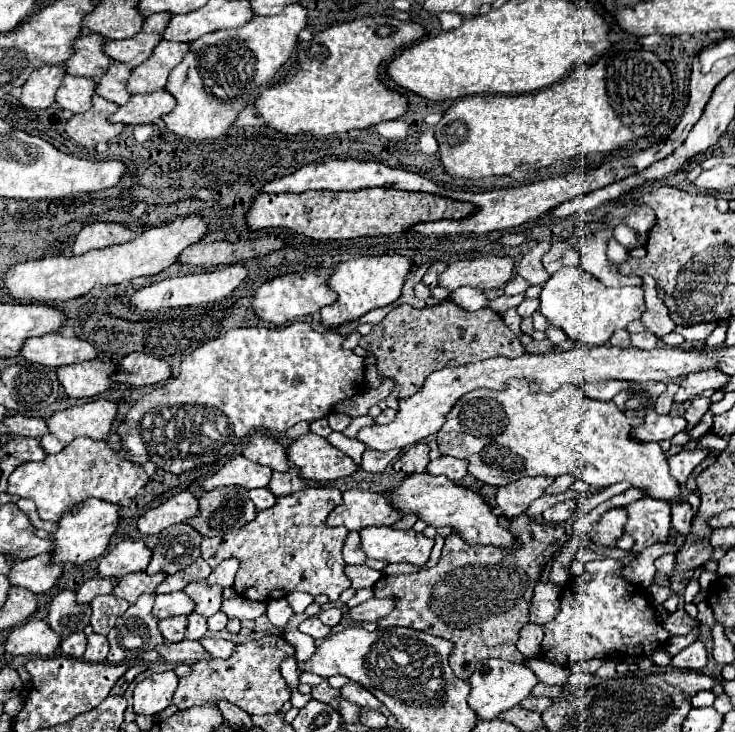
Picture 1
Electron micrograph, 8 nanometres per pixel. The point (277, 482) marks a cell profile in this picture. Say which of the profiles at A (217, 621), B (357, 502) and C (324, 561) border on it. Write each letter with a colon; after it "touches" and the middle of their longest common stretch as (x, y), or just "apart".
A: apart
B: apart
C: touches (293, 493)

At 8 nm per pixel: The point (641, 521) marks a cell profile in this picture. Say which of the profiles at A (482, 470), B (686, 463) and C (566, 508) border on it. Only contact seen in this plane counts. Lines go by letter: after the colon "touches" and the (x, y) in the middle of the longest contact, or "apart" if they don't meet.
A: touches (657, 498)
B: apart
C: apart

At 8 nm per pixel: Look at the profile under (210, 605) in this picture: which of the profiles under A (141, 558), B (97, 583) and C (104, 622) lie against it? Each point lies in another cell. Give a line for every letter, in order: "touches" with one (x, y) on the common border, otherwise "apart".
A: apart
B: apart
C: apart

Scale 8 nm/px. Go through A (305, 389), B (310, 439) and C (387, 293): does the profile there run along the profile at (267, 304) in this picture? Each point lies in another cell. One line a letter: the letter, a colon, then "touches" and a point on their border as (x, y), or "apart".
A: touches (290, 323)
B: apart
C: touches (334, 292)

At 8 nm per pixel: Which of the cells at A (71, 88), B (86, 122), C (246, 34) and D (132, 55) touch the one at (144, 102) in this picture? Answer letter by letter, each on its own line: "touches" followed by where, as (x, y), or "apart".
A: apart
B: touches (114, 121)
C: touches (173, 106)
D: apart

